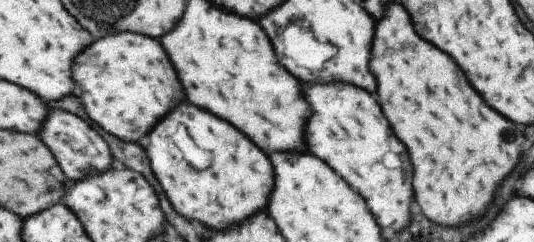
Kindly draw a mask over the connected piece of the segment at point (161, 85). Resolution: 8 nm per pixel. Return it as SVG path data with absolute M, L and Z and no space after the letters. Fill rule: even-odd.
M117 34L117 36L107 36L107 40L97 40L89 52L85 50L81 56L81 60L76 60L77 68L73 67L74 79L76 80L76 88L73 94L82 98L86 111L90 117L98 122L103 130L114 134L126 143L137 143L141 138L147 138L147 134L179 104L183 104L187 100L185 88L179 80L179 74L169 58L169 54L165 52L165 48L161 46L159 40L141 36L141 34Z

